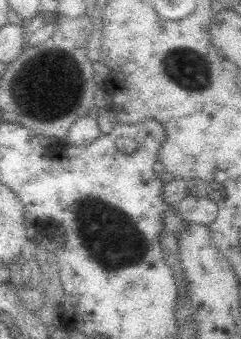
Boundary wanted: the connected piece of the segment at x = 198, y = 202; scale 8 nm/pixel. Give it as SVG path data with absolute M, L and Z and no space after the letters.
M192 193L177 201L176 217L188 221L189 224L208 226L218 214L215 197L199 196Z

